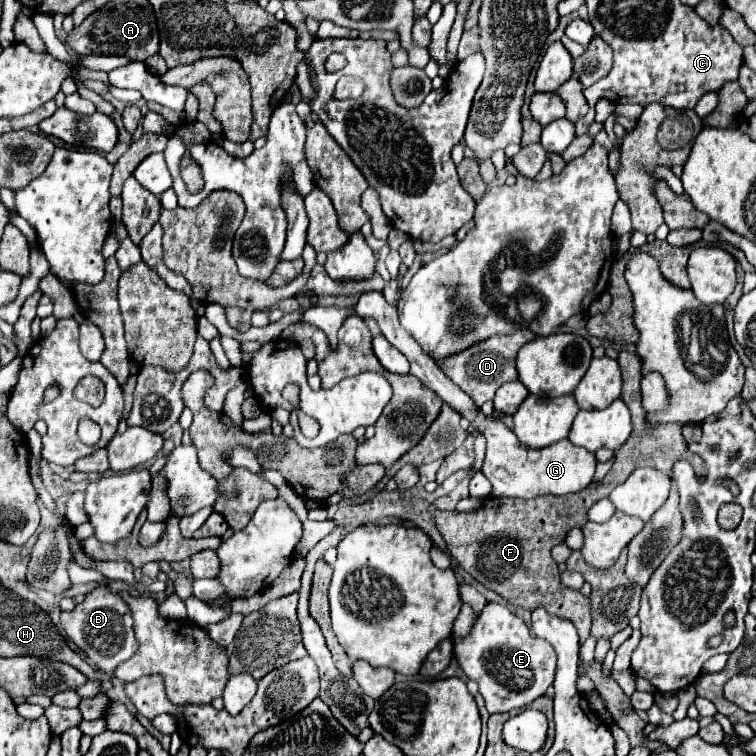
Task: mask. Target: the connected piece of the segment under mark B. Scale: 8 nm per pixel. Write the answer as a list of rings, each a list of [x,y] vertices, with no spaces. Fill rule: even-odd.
[[[99,585],[91,591],[85,601],[77,603],[73,611],[61,611],[61,625],[67,637],[87,655],[91,665],[113,677],[119,663],[131,659],[139,647],[133,631],[133,617],[125,599],[113,593],[107,585]]]

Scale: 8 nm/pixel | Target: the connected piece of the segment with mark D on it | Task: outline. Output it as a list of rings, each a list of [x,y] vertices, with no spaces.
[[[517,329],[509,335],[493,335],[489,339],[483,339],[471,347],[467,347],[465,351],[451,355],[447,359],[437,361],[437,365],[441,367],[441,371],[459,387],[463,389],[475,403],[475,407],[481,407],[483,403],[491,401],[495,391],[507,383],[507,381],[515,381],[517,379],[517,369],[515,369],[515,357],[517,351],[535,339],[535,333],[531,333],[529,329]]]

